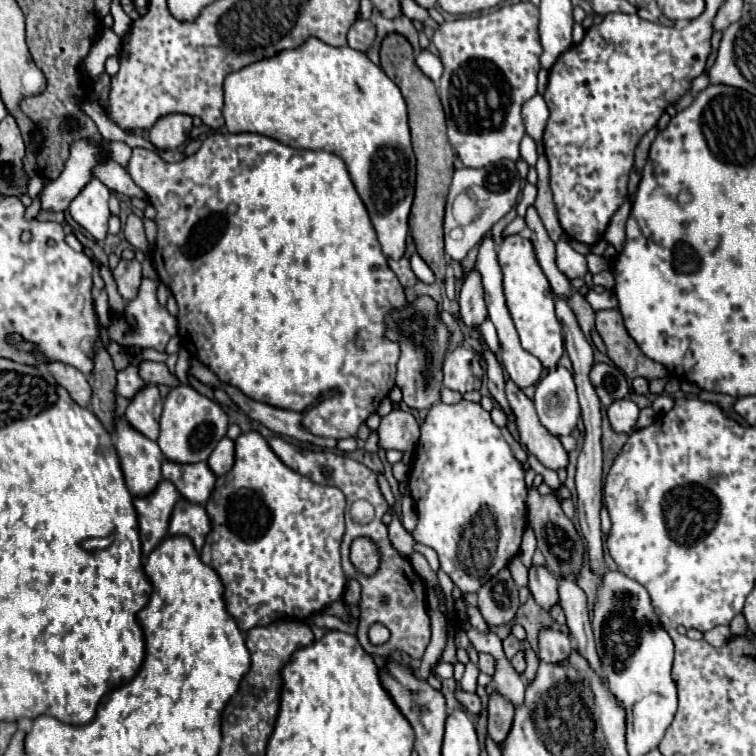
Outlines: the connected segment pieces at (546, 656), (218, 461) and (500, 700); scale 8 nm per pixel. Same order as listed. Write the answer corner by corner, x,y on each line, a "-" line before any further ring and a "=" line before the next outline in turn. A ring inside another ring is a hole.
540,628
538,632
538,656
544,662
560,662
572,652
572,642
566,634
554,628
=
222,438
212,456
208,458
208,466
214,472
214,476
226,474
234,466
234,442
230,438
=
500,692
490,694
488,700
488,734
496,744
500,744
512,724
514,718
514,706
510,700
506,700

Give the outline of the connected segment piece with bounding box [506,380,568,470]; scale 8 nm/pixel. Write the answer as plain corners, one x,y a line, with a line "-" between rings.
506,380
506,398
508,398
512,414
516,418
520,442
526,444
528,452
534,454
546,468
552,468
552,470
566,468
568,452
564,450
562,442
558,438
554,438
540,424
532,400
526,398
524,392
512,380

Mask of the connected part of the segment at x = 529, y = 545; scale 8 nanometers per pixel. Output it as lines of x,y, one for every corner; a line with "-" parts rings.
526,528
524,538
522,538
522,546
520,546
520,560
530,568
532,564
532,554
536,550
536,538
534,538
534,530

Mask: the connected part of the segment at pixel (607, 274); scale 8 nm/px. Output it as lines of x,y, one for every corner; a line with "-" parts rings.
604,270
600,274
593,275
593,286
601,285
606,290
614,290
614,274
610,270

